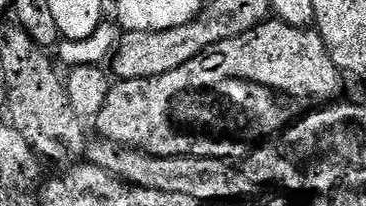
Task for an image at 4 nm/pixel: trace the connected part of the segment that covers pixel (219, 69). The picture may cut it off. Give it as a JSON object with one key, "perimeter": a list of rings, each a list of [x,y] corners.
{"perimeter":[[[266,21],[255,29],[243,33],[239,37],[231,37],[227,41],[219,41],[211,45],[203,53],[199,53],[187,65],[179,65],[179,69],[171,69],[171,73],[163,73],[159,77],[147,77],[146,79],[123,79],[114,82],[107,93],[107,101],[103,109],[99,109],[95,120],[96,134],[106,143],[118,143],[124,147],[134,147],[137,151],[145,151],[148,155],[159,157],[179,157],[190,155],[191,157],[203,157],[204,159],[223,159],[226,161],[240,161],[249,154],[254,145],[262,141],[269,141],[272,135],[280,136],[294,121],[301,116],[322,105],[328,105],[338,98],[341,91],[341,79],[343,73],[331,61],[331,53],[323,41],[323,37],[315,29],[302,29],[292,27],[280,21]]]}

